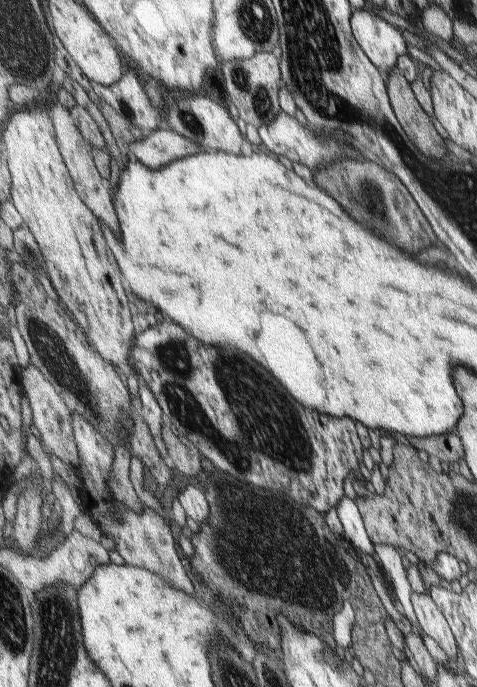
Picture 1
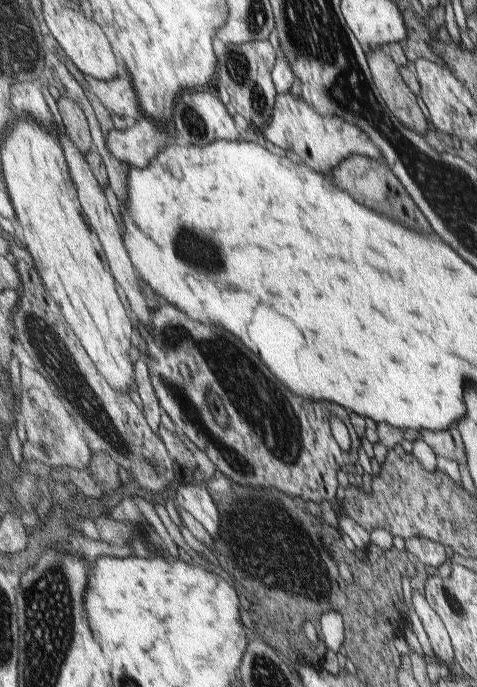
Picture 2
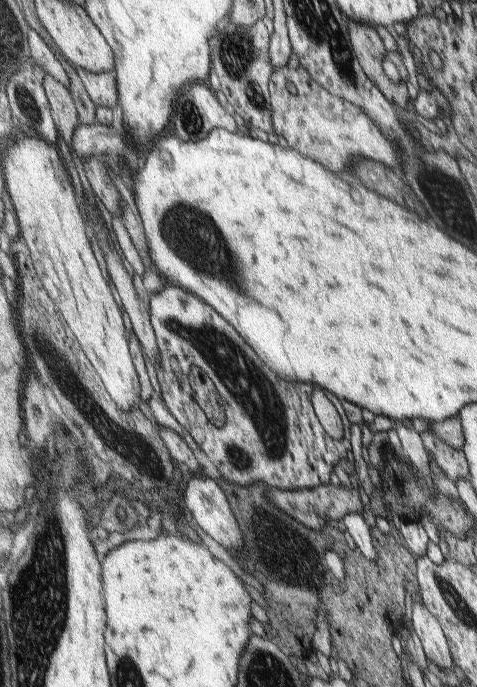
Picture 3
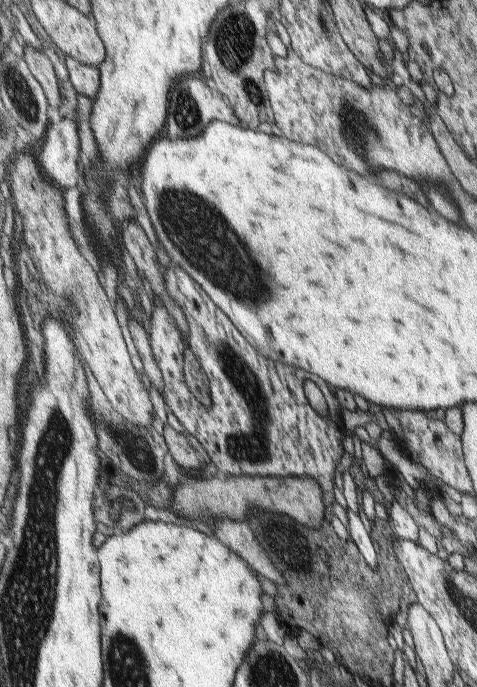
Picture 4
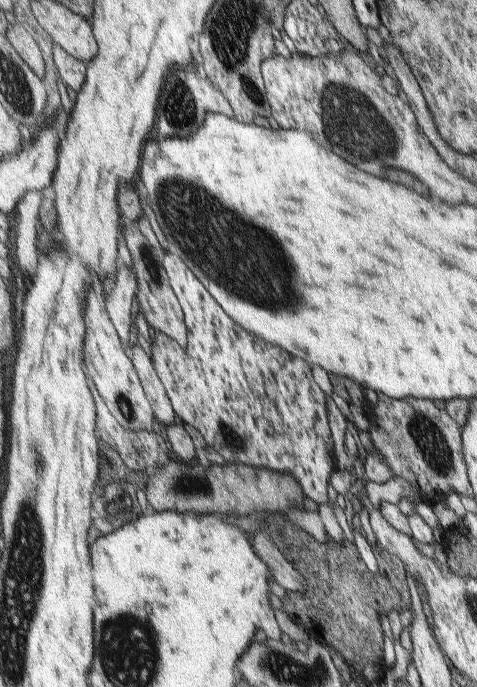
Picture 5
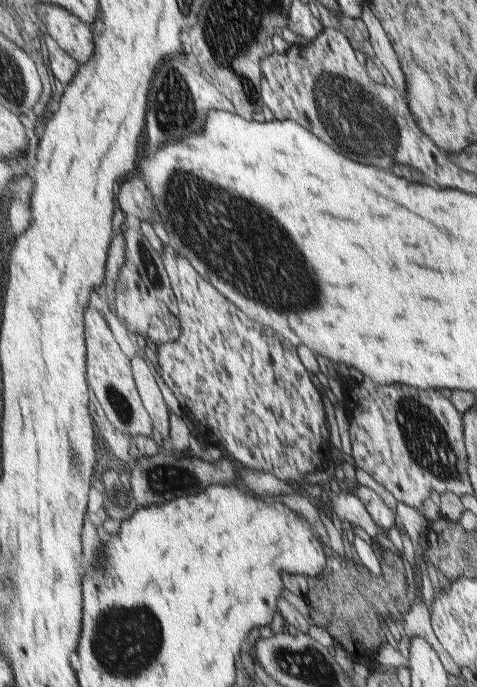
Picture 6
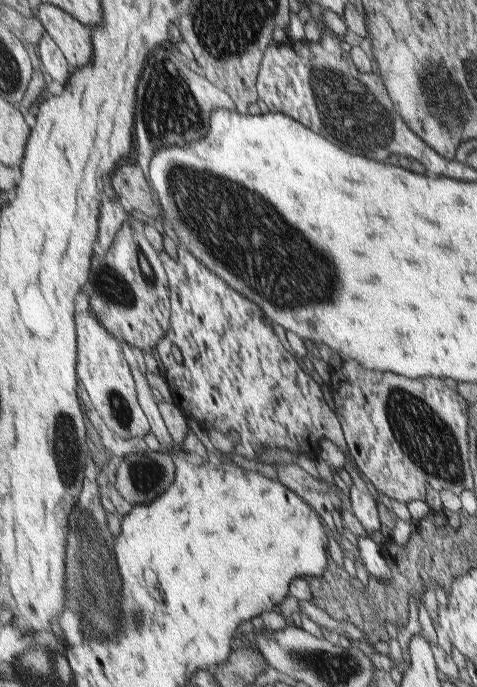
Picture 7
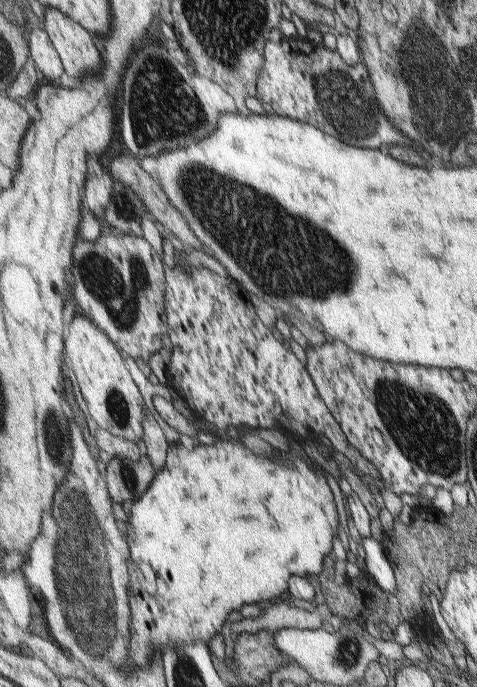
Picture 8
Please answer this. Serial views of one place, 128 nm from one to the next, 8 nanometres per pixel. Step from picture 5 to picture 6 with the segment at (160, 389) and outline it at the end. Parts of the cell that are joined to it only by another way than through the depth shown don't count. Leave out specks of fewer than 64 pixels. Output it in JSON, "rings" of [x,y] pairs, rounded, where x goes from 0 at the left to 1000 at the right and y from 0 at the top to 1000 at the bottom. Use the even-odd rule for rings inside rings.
{"rings":[[[291,515],[281,523],[283,547],[287,549],[287,560],[304,584],[306,594],[312,595],[321,606],[325,622],[348,640],[363,640],[361,635],[361,598],[352,594],[348,582],[340,575],[340,568],[327,556],[327,547],[310,530],[310,524],[302,523],[302,517]]]}

